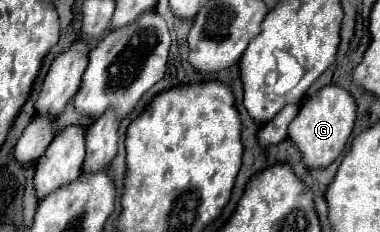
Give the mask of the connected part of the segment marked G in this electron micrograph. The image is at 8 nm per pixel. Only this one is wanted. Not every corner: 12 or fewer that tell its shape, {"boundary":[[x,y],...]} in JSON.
{"boundary":[[323,86],[289,124],[309,168],[327,168],[355,124],[353,96]]}

